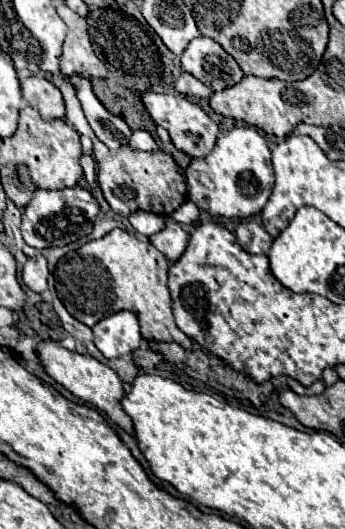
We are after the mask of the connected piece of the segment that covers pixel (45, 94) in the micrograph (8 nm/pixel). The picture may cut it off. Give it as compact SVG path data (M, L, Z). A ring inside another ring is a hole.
M32 75L22 83L24 99L40 111L40 115L48 119L62 119L64 117L64 101L60 89L46 79L44 75Z

